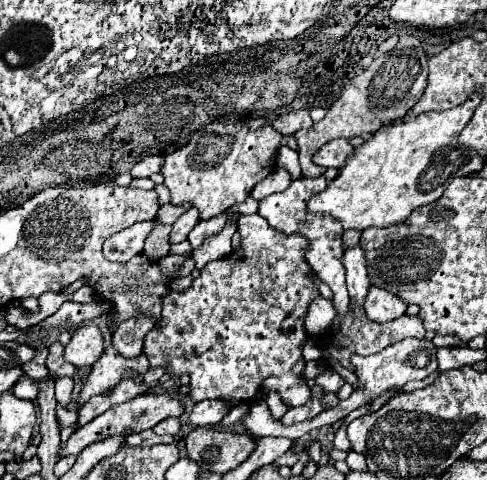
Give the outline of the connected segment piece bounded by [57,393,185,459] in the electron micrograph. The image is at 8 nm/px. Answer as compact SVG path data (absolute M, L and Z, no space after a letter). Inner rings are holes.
M139 395L135 399L129 399L125 403L113 405L111 409L107 409L103 415L95 417L91 423L79 427L77 431L71 433L71 437L67 439L67 443L61 443L57 457L69 457L69 455L77 455L79 451L83 451L91 441L99 441L103 437L111 437L111 433L137 433L137 431L145 431L145 429L153 429L159 421L169 419L169 417L181 417L185 411L183 403L179 401L179 397L171 397L171 395Z

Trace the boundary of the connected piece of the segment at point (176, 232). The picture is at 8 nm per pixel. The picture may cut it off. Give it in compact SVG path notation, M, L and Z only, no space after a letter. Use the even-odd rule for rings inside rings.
M193 207L183 213L175 223L173 223L173 229L171 229L171 235L169 235L169 243L181 243L187 239L189 231L199 223L199 211L195 211Z

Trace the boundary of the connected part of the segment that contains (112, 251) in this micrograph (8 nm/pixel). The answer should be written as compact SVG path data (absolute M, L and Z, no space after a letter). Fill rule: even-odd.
M145 221L145 223L135 223L115 235L111 235L105 243L103 243L103 255L109 261L129 261L131 257L139 255L145 243L147 233L153 229L153 221Z

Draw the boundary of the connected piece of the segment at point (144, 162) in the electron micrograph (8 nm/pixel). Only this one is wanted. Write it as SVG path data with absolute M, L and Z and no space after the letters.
M149 155L149 157L143 157L133 169L131 169L131 175L133 177L149 177L153 173L159 173L163 165L163 157L161 155Z

